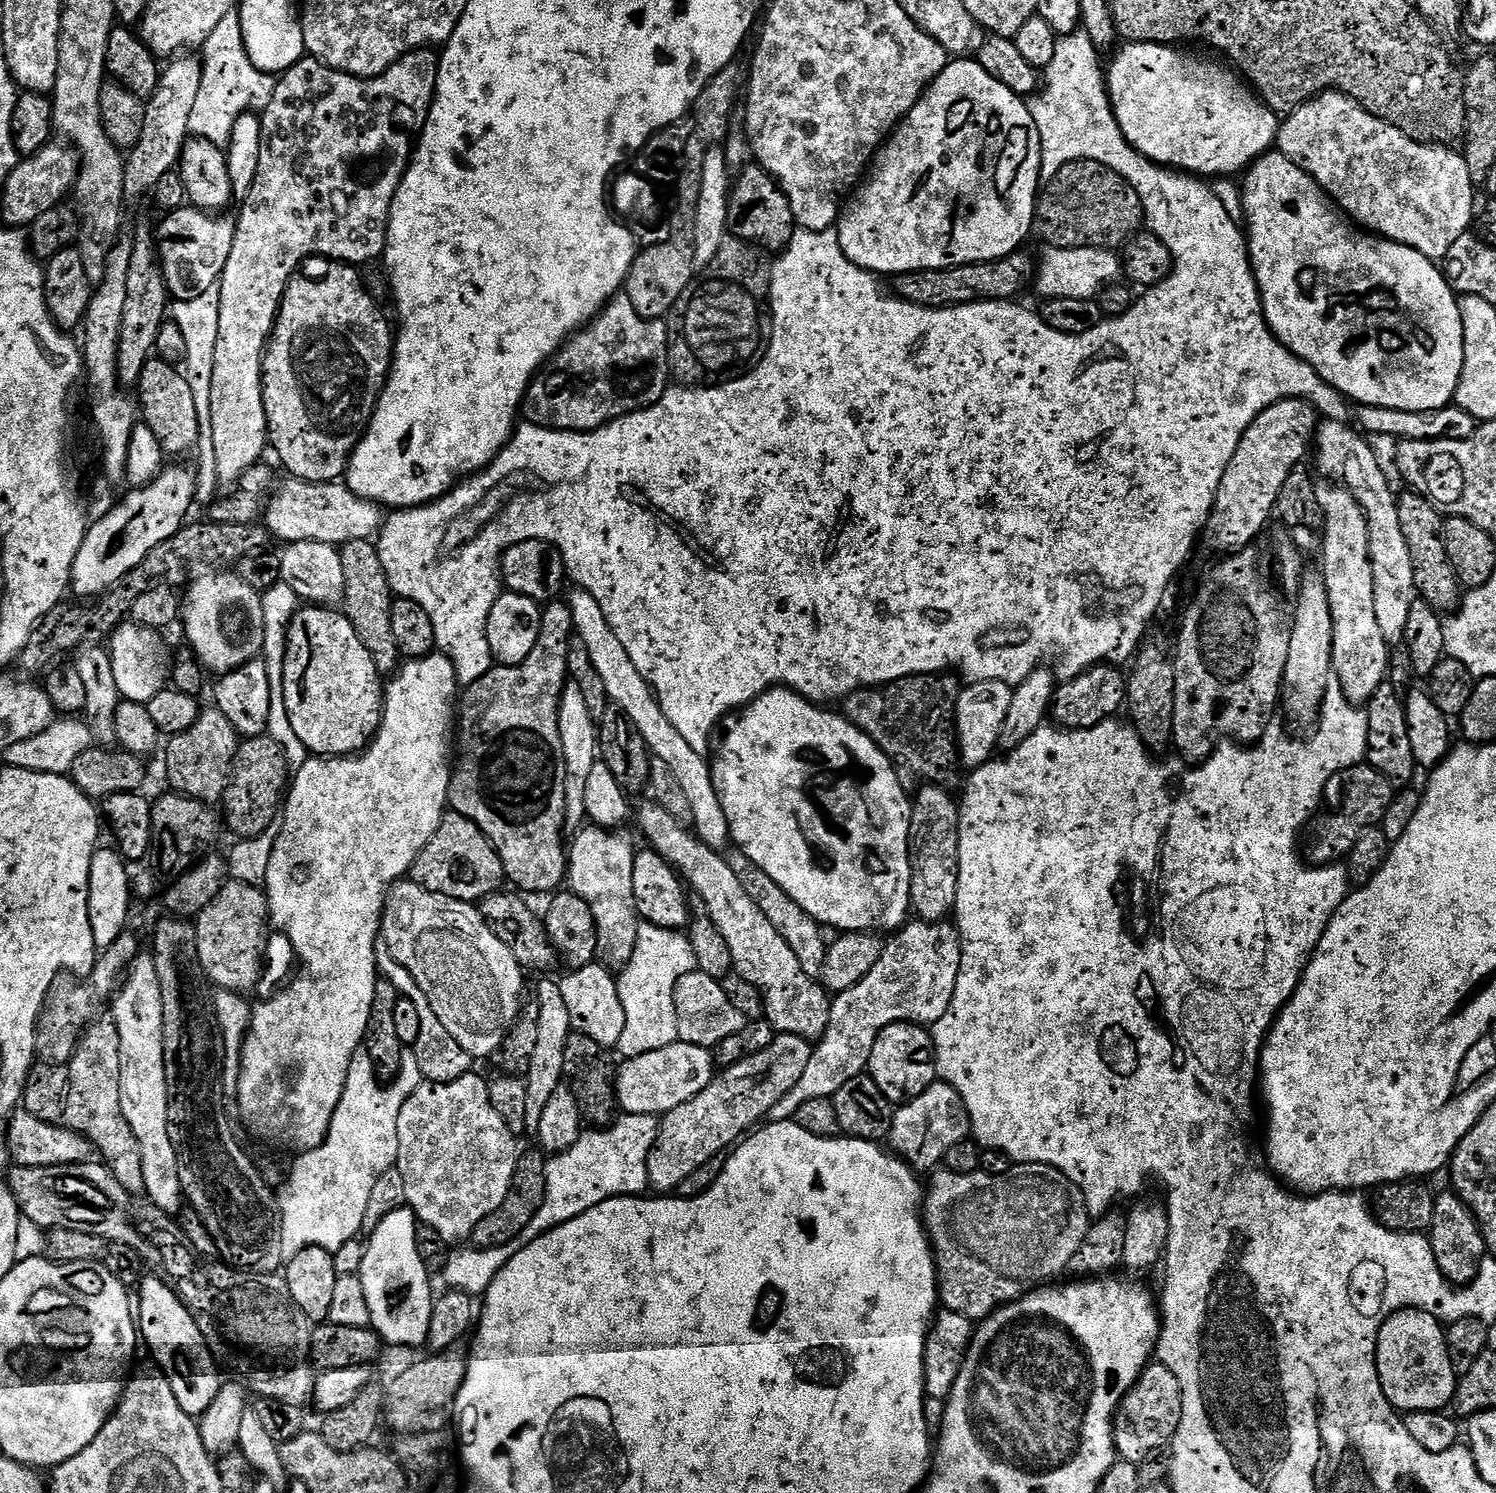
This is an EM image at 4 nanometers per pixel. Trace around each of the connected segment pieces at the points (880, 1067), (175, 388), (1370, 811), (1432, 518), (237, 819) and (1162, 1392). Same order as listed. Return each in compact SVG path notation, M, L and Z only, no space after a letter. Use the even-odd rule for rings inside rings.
M911 1022L886 1026L878 1034L874 1050L870 1050L866 1072L874 1078L874 1082L878 1082L878 1090L882 1090L893 1105L899 1106L918 1098L938 1080L931 1031Z
M161 358L149 359L141 372L138 381L140 396L138 408L142 413L143 423L154 430L154 438L158 438L158 446L165 457L180 456L197 447L200 443L200 427L198 426L198 408L194 406L194 390L190 390L187 375L178 367Z
M1367 762L1348 769L1346 779L1348 779L1348 789L1344 792L1344 809L1334 813L1333 816L1326 817L1325 820L1317 819L1311 825L1312 833L1310 833L1311 828L1307 833L1307 836L1309 835L1308 852L1312 855L1311 863L1313 865L1327 865L1329 863L1328 856L1347 857L1363 832L1382 824L1383 816L1393 800L1393 781L1385 778L1377 768Z
M1415 490L1400 492L1398 506L1398 522L1402 522L1402 534L1406 538L1406 546L1410 546L1410 562L1414 562L1414 582L1419 599L1425 600L1438 613L1451 614L1460 606L1462 585L1456 577L1456 571L1446 552L1444 541L1445 517L1440 516L1437 505L1426 496L1419 496Z
M269 734L247 737L236 749L236 760L224 791L222 816L227 831L229 828L240 840L253 840L262 835L276 816L281 815L289 784L290 769L282 746Z
M1159 1362L1149 1363L1139 1380L1136 1381L1114 1417L1116 1433L1116 1450L1121 1460L1128 1460L1137 1466L1143 1465L1143 1460L1151 1452L1167 1445L1176 1435L1182 1418L1182 1394L1178 1386L1178 1378L1166 1365Z

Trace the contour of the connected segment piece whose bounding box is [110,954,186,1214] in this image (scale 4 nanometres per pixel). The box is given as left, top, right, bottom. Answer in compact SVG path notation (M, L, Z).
M137 955L132 963L126 969L126 975L123 977L122 983L119 985L118 991L115 993L114 1001L116 1005L113 1006L110 1012L111 1019L116 1021L118 1026L118 1038L120 1039L120 1101L122 1102L122 1114L126 1118L126 1122L130 1122L130 1130L134 1130L134 1138L138 1138L138 1146L142 1150L142 1179L146 1181L144 1187L144 1196L147 1199L152 1199L151 1207L156 1209L161 1214L167 1212L179 1213L182 1206L180 1203L185 1203L186 1197L184 1195L184 1185L180 1181L180 1173L182 1171L182 1164L180 1164L180 1156L176 1153L178 1144L174 1139L174 1121L170 1114L170 1102L168 1101L168 1083L166 1082L166 1074L168 1067L166 1066L166 1058L164 1057L164 1015L162 1014L162 986L158 982L158 970L156 969L155 959L151 955L143 956Z

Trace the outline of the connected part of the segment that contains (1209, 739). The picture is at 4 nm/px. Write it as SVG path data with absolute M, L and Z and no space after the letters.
M1241 550L1229 555L1221 564L1216 564L1204 576L1204 581L1196 588L1196 593L1192 596L1192 601L1188 604L1188 609L1184 612L1184 617L1180 620L1180 633L1176 636L1176 654L1174 652L1174 663L1176 668L1176 679L1174 689L1174 716L1172 741L1174 748L1177 748L1179 755L1183 757L1189 765L1195 766L1208 759L1215 752L1219 744L1225 742L1235 742L1245 746L1255 746L1259 744L1261 738L1268 733L1268 729L1273 727L1276 716L1276 703L1281 703L1282 689L1284 688L1284 671L1286 670L1286 660L1290 658L1290 638L1294 627L1293 617L1284 609L1284 604L1264 585L1264 580L1260 577L1260 568L1256 565L1256 560L1251 556L1251 551Z

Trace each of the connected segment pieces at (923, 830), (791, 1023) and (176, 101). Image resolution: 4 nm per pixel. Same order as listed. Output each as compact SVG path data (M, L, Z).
M924 786L914 796L908 851L912 858L911 902L925 923L941 923L955 909L957 898L958 838L960 810L947 787Z
M657 802L640 808L640 828L649 840L651 851L675 868L687 887L700 896L708 916L726 938L733 959L735 975L746 978L764 1000L764 1016L780 1034L802 1036L812 1042L823 1036L830 1022L832 1000L824 985L802 970L794 950L786 946L786 938L770 926L770 918L758 910L754 898L742 890L738 874L730 870L727 859L699 840L695 832L675 820Z
M180 54L171 61L169 68L165 67L160 74L160 81L144 106L146 122L142 122L142 138L136 147L127 153L124 165L124 194L129 201L136 200L139 196L147 197L152 188L162 178L162 174L173 171L180 163L180 154L184 149L184 143L190 138L188 127L190 126L190 110L194 110L194 102L198 99L198 86L202 84L203 63L196 60L192 54Z

